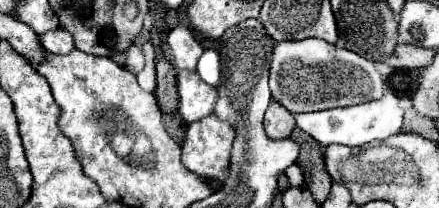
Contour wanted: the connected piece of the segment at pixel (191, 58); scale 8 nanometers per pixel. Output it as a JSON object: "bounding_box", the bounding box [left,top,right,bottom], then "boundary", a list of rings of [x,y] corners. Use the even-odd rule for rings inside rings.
{"bounding_box":[168,25,204,71],"boundary":[[[178,25],[176,29],[172,29],[168,35],[168,47],[170,47],[170,55],[174,59],[176,69],[196,71],[196,63],[198,63],[204,49],[196,41],[190,27]]]}

